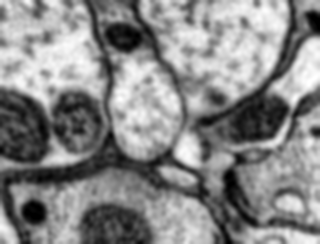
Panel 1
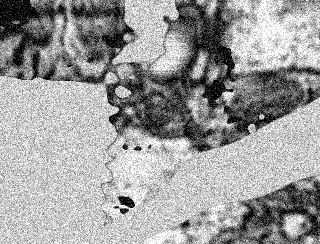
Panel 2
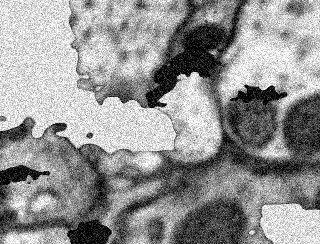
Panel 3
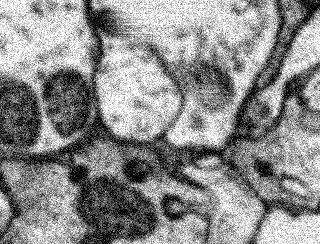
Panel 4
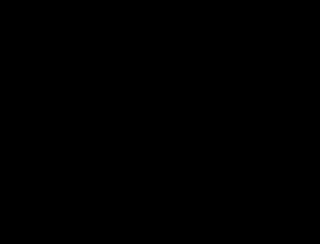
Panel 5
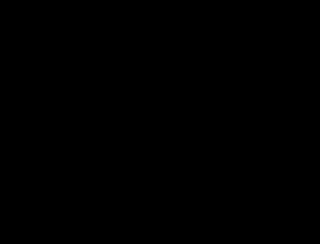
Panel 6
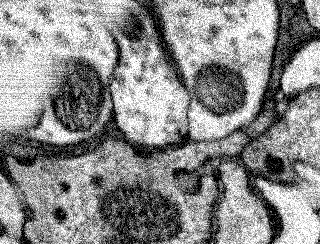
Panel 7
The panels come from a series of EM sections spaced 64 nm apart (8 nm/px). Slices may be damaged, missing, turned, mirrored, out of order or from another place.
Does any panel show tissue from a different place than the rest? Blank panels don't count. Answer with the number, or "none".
2

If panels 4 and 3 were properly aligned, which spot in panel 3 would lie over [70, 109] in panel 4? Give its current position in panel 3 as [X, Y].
[252, 123]

